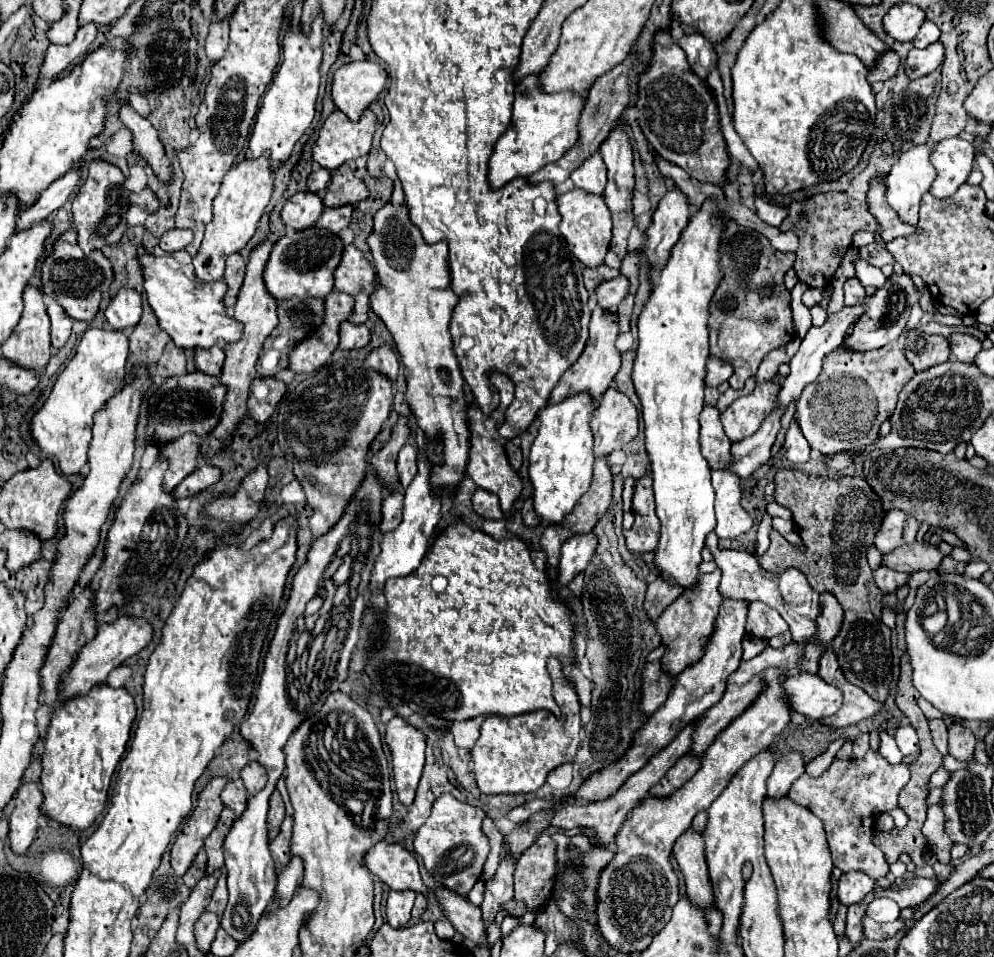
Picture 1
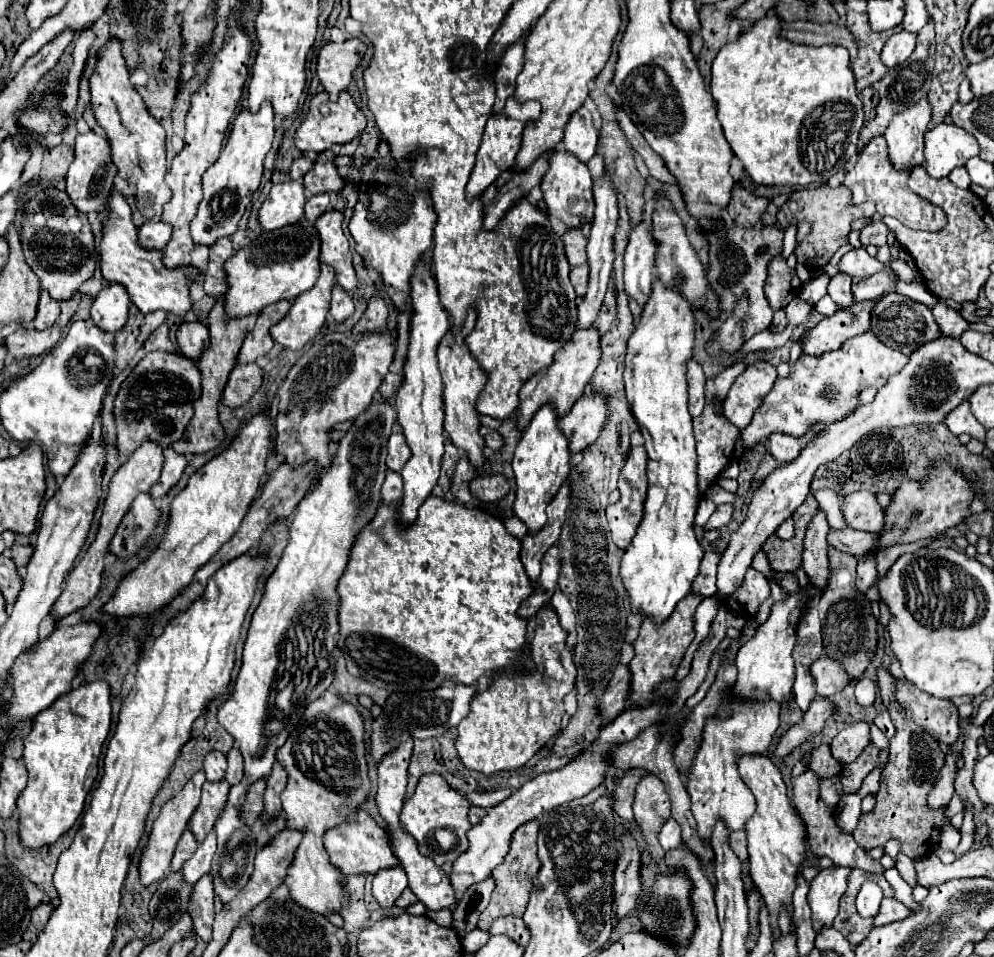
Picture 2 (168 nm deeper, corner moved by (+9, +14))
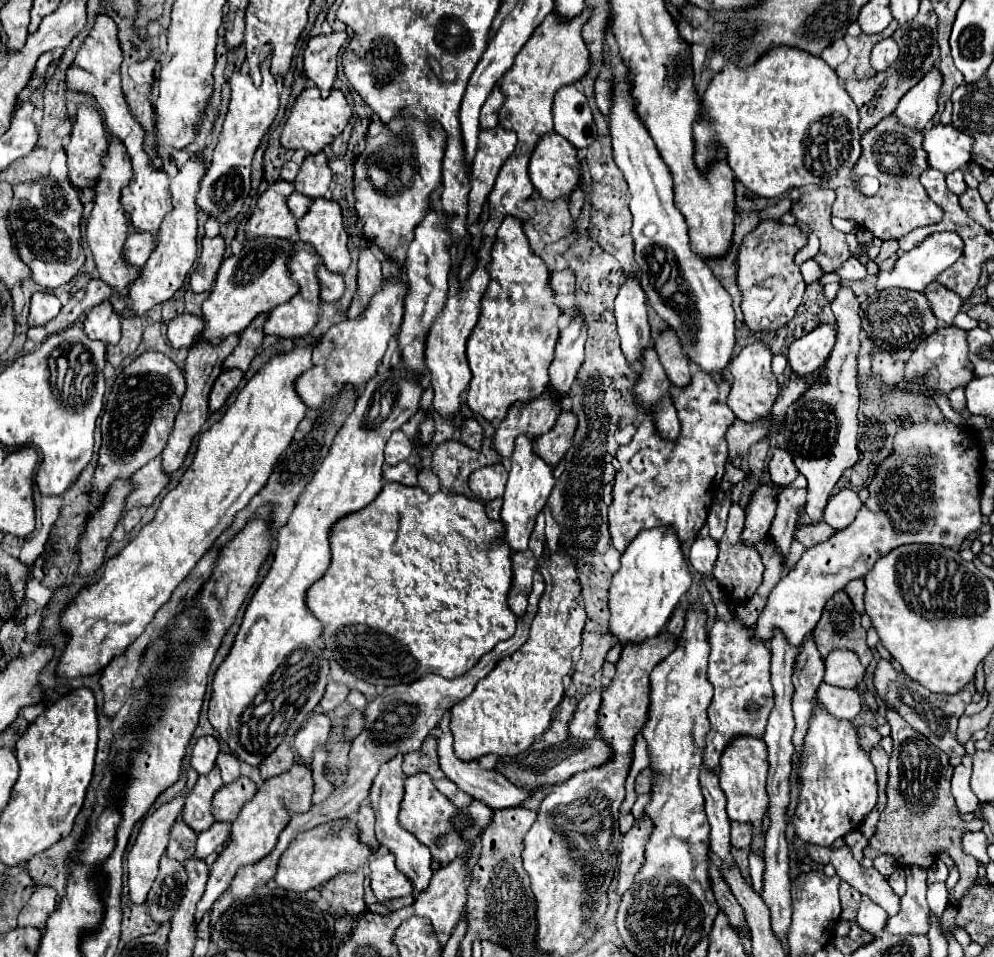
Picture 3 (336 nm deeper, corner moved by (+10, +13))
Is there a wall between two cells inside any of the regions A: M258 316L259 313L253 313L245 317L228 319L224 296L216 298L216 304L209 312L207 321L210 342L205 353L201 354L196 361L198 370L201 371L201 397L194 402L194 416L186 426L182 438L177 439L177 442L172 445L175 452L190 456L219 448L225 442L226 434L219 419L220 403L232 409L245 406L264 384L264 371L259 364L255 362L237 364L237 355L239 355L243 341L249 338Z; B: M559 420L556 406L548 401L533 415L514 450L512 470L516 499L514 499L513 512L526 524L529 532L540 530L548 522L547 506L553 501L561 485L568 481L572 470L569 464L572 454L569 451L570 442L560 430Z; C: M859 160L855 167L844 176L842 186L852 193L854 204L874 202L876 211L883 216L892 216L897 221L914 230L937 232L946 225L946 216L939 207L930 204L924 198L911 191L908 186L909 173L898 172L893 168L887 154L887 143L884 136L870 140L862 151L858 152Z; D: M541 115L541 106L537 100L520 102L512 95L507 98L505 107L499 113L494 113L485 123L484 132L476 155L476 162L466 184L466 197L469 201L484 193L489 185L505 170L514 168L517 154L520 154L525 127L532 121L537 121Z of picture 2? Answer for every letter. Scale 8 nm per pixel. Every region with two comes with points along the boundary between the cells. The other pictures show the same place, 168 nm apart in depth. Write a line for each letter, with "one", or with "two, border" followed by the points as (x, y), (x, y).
A: two, border (236, 363), (232, 367), (222, 389), (222, 402)
B: one
C: one
D: one

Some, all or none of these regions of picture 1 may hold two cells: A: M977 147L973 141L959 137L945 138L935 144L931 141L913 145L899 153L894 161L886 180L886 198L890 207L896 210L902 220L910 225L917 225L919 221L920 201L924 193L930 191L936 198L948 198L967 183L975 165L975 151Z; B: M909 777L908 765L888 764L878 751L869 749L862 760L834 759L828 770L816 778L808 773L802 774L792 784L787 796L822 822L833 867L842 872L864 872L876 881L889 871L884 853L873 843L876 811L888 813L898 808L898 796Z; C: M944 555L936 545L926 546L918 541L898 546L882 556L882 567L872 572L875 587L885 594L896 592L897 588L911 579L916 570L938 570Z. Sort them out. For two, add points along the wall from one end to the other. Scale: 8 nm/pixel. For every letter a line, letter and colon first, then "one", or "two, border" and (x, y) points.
A: two, border (934, 144), (930, 152), (929, 162), (934, 168), (936, 175), (929, 186), (929, 190)
B: one
C: two, border (882, 567), (891, 567), (895, 571), (906, 571), (910, 574)

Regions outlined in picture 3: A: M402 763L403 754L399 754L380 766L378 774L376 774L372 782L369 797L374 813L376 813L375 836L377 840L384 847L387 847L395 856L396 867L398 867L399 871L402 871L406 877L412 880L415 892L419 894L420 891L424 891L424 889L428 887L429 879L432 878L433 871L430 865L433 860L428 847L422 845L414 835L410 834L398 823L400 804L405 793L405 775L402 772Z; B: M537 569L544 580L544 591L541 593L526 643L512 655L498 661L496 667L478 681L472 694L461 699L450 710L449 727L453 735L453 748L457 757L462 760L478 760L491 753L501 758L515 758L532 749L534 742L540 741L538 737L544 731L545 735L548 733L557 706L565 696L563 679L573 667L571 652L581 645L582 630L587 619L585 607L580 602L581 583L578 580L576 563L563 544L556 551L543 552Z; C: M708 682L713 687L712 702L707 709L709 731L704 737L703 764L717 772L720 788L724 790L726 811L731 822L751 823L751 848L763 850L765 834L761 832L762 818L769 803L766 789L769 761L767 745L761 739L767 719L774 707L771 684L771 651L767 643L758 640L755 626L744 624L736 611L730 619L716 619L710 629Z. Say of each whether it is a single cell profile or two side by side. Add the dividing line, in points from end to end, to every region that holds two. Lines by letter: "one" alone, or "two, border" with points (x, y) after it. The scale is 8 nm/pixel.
A: one
B: one
C: two, border (760, 738), (750, 734), (737, 735), (721, 751), (718, 772)

